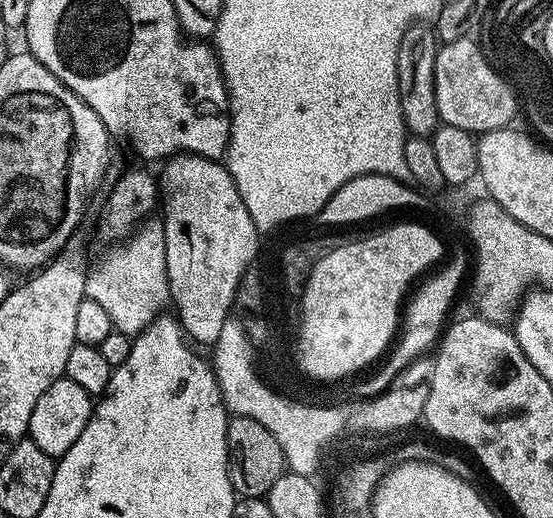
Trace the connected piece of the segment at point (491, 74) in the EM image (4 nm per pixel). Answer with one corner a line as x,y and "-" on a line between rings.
461,37
450,42
443,42
438,48
438,56
434,62
434,80
436,81
436,109
438,118
445,126
464,129
471,133
481,133
509,127
515,121
514,114
520,111
520,103
516,98
515,88
486,59
483,48
474,44
470,37

